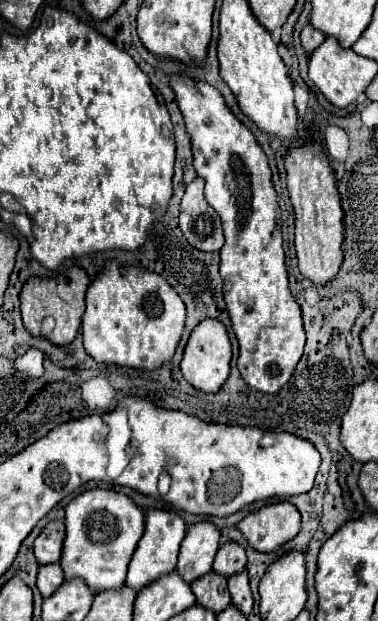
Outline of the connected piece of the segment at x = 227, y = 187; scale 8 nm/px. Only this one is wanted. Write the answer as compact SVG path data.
M177 76L171 78L171 86L177 94L177 102L183 112L187 132L191 136L193 166L197 174L205 180L205 198L217 210L223 222L225 244L219 252L221 276L223 276L227 312L239 342L237 368L249 388L257 392L275 394L289 382L297 362L303 356L305 330L301 322L301 308L289 292L285 254L283 254L283 236L279 230L279 216L277 216L277 194L273 190L267 156L263 154L255 136L231 114L231 110L225 106L223 96L213 86L205 82L193 82L189 78L177 78Z

